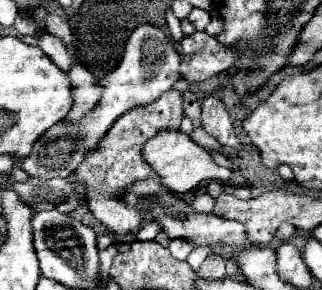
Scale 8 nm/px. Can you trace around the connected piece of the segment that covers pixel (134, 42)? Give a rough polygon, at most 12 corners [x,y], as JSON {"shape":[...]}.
{"shape":[[137,26],[99,106],[73,130],[59,124],[21,168],[71,176],[125,110],[181,78],[181,54],[161,28]]}

